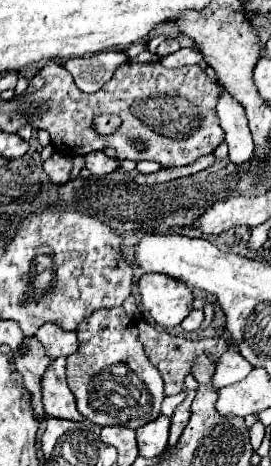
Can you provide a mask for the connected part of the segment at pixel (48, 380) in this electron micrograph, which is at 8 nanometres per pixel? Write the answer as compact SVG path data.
M66 357L54 359L50 369L46 371L42 379L42 403L50 417L70 419L70 421L84 419L80 411L76 409L74 395L70 393L66 383Z

